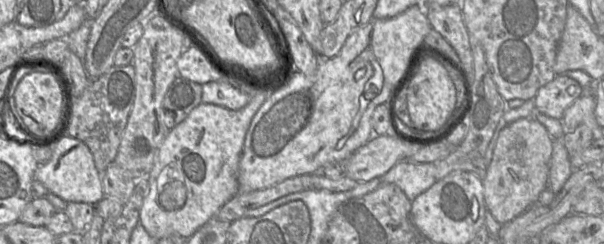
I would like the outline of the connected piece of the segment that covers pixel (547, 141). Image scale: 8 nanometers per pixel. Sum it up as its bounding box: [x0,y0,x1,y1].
[482,116,553,224]

